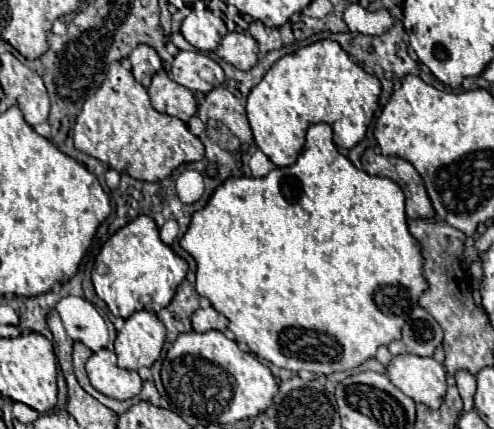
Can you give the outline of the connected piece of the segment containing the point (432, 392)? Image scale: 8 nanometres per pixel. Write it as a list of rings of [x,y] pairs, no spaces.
[[[399,355],[387,365],[389,381],[409,395],[415,403],[425,403],[431,409],[439,409],[447,391],[445,369],[433,357]]]

